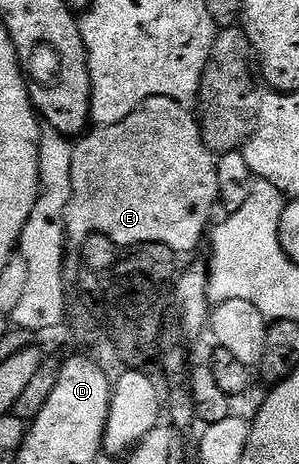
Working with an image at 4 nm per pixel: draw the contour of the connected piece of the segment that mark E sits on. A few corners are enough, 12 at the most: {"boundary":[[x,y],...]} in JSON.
{"boundary":[[152,97],[74,144],[65,236],[181,255],[219,201],[198,118]]}

